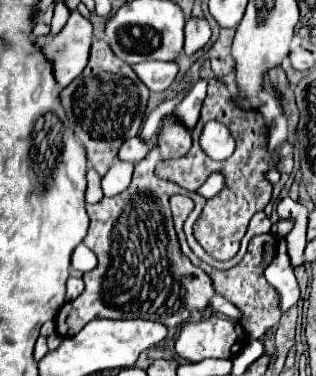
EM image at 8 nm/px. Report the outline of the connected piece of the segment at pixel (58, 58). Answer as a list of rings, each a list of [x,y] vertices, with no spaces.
[[[69,16],[63,30],[41,48],[43,56],[51,62],[53,76],[59,88],[69,86],[87,66],[93,28],[83,16]]]

